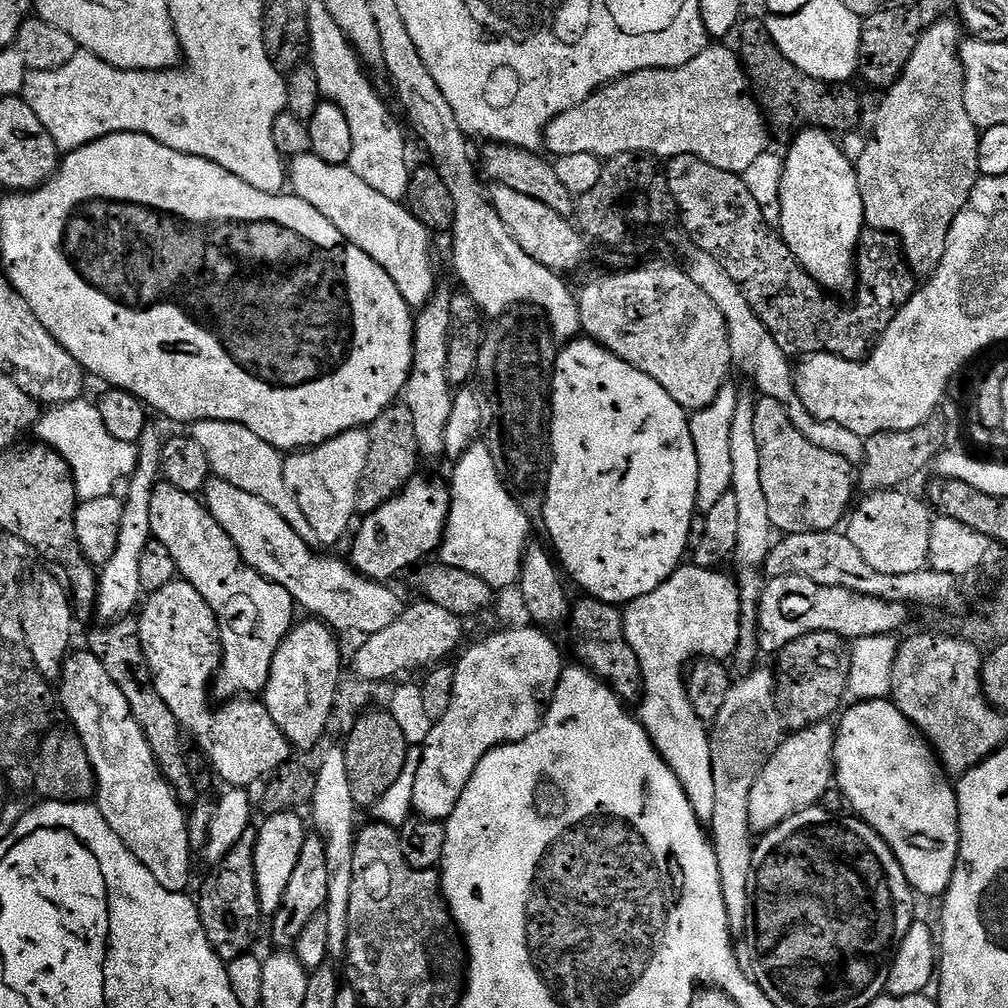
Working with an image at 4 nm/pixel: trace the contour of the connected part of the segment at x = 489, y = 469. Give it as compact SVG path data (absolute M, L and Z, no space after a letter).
M477 442L464 451L463 456L455 461L456 469L450 479L452 505L448 515L448 525L444 531L444 540L438 549L439 563L446 566L458 566L458 570L470 570L470 574L478 574L494 590L519 585L520 571L525 551L530 543L528 515L518 506L511 491L500 472L496 468L494 458L490 454L487 443Z

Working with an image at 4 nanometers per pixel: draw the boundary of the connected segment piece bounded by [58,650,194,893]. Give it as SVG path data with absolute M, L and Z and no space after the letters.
M83 650L77 654L69 655L62 673L62 683L58 688L58 700L64 703L68 716L72 719L71 727L80 737L80 744L90 758L90 766L96 775L96 795L94 803L96 808L106 818L110 830L119 832L122 842L166 886L171 892L187 893L188 883L192 880L192 855L194 849L188 840L188 816L185 805L176 799L168 781L160 773L156 765L154 754L150 750L150 742L146 742L146 734L142 734L142 726L134 718L130 710L130 702L126 702L126 694L114 686L114 678L106 674L106 666L98 662L91 651Z

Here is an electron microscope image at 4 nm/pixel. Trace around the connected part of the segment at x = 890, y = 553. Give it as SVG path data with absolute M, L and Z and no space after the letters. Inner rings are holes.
M889 490L886 492L869 492L865 500L855 505L850 519L846 524L846 534L854 546L874 566L874 570L882 570L882 574L914 574L918 570L928 568L930 558L930 526L934 516L927 503L916 496L907 496L904 490Z

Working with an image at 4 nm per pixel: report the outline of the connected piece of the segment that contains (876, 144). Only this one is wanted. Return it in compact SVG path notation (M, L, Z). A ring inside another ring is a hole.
M941 18L938 23L926 30L926 34L922 34L918 46L914 47L913 54L906 62L901 76L883 93L884 101L881 102L880 109L876 112L876 129L872 132L872 141L861 150L860 157L855 157L854 160L858 186L862 194L865 225L869 228L880 228L884 232L892 232L896 235L900 240L900 245L904 247L904 259L907 260L909 268L920 278L930 277L938 270L938 266L942 262L942 254L946 254L946 238L950 238L950 226L954 226L954 218L962 210L962 206L966 206L976 181L982 176L979 170L979 142L982 132L974 122L970 122L970 114L966 110L964 67L960 61L961 43L961 25L952 18Z

